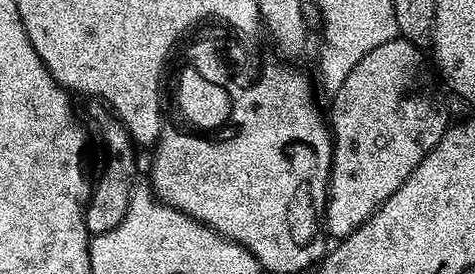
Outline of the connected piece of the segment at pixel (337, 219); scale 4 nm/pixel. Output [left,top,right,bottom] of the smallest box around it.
[323,37,451,240]

